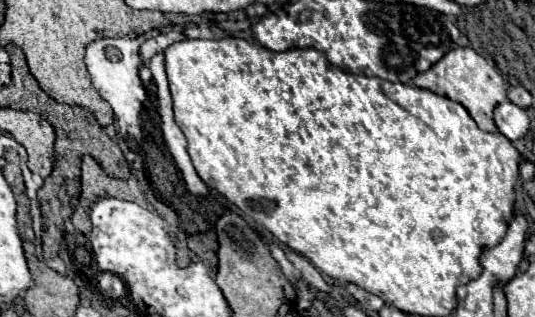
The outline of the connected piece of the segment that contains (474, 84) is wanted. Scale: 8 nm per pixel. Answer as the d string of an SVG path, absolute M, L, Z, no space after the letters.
M455 47L451 49L439 63L435 63L429 71L419 73L413 83L421 89L433 91L437 95L449 97L451 101L461 103L469 115L473 117L473 121L477 123L479 129L487 131L487 133L495 133L495 121L493 121L493 109L507 101L507 83L505 79L499 75L499 71L495 71L481 55L477 55L471 47Z

